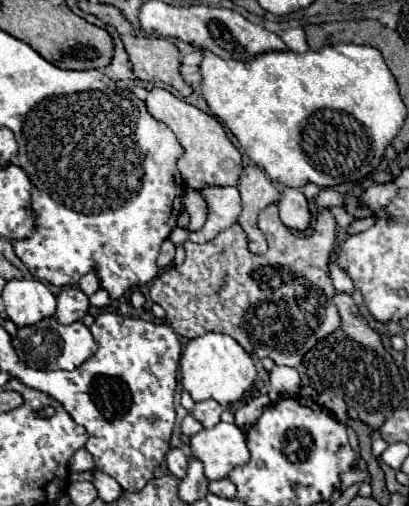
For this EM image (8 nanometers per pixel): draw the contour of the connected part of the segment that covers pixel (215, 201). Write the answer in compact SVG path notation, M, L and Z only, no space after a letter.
M207 185L207 187L199 189L199 195L207 203L207 221L205 221L203 229L197 233L191 233L191 231L175 227L173 233L169 235L169 239L173 243L183 243L187 239L191 239L195 243L207 243L219 231L229 229L237 221L237 217L241 213L241 199L239 199L237 187Z

